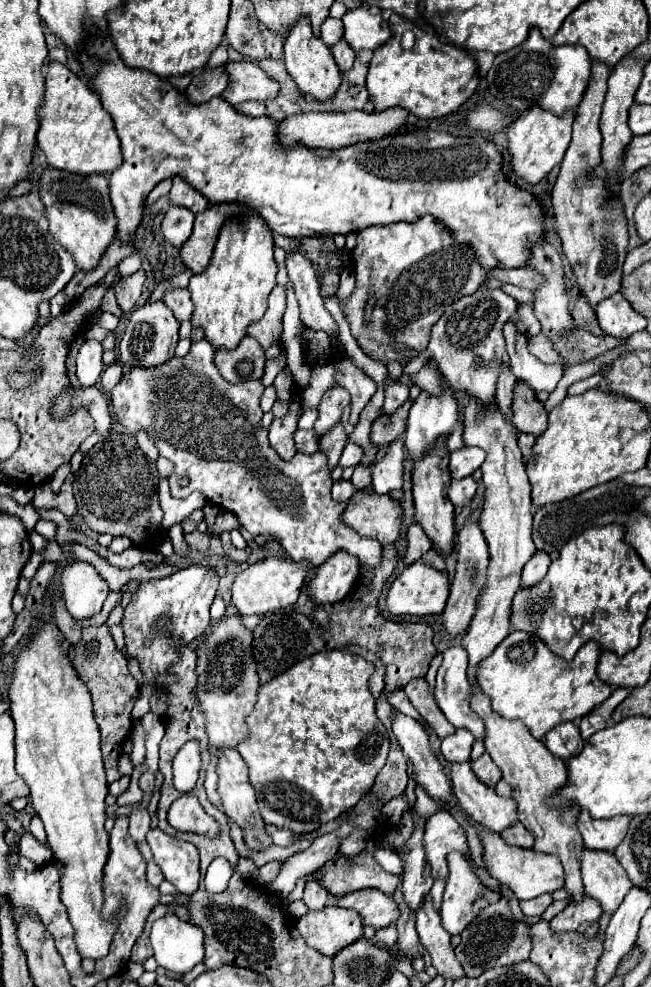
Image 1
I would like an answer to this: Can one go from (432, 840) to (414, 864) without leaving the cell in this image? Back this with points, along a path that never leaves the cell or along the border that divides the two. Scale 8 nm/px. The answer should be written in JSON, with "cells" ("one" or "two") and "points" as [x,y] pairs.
{"cells":"two","points":[[425,819],[422,845],[424,848],[425,858],[427,859],[429,866],[431,867],[431,876],[433,877],[434,881]]}

